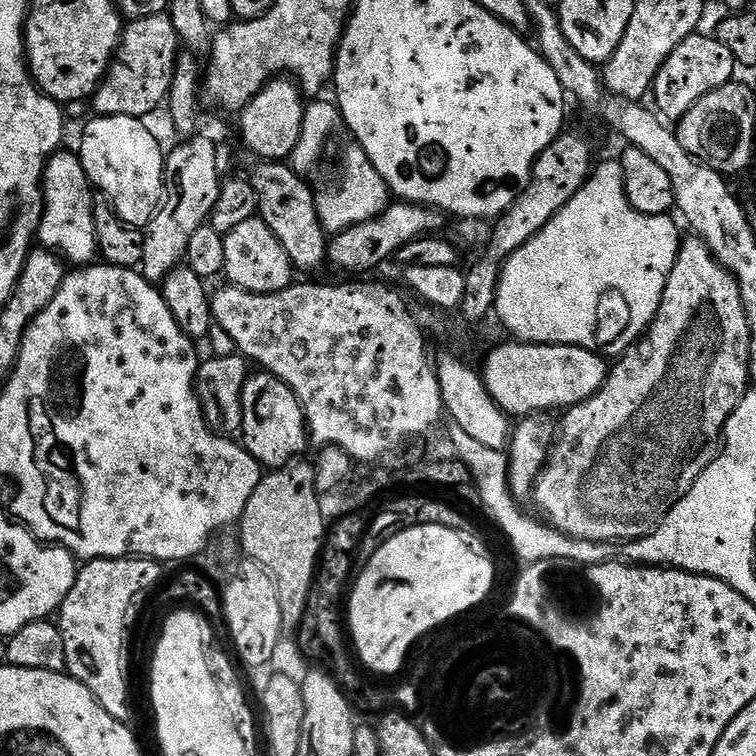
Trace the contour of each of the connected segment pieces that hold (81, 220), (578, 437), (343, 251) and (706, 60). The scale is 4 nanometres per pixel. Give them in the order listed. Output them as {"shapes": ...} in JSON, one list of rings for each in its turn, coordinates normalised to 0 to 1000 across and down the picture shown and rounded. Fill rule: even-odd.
{"shapes":[[[[89,198],[71,202],[58,222],[58,282],[53,290],[50,317],[91,351],[116,352],[128,343],[123,263],[124,250],[104,205]]],[[[915,310],[901,321],[899,333],[894,339],[892,352],[881,368],[881,378],[876,384],[873,403],[862,430],[856,439],[841,451],[839,459],[819,472],[820,481],[811,480],[804,493],[804,504],[772,534],[750,541],[745,546],[746,562],[738,566],[738,586],[731,591],[725,612],[714,626],[713,644],[725,646],[725,663],[720,667],[720,684],[724,692],[737,698],[743,706],[767,712],[775,717],[802,717],[819,720],[833,714],[847,714],[857,709],[886,680],[890,669],[899,663],[918,643],[918,638],[947,608],[955,597],[958,566],[963,562],[966,548],[981,532],[981,526],[992,516],[992,426],[987,421],[987,405],[981,402],[981,389],[976,384],[976,373],[971,362],[960,358],[942,340],[942,333],[925,312]]],[[[519,267],[508,282],[483,296],[471,296],[454,307],[443,308],[434,320],[433,348],[455,360],[492,360],[501,349],[517,345],[532,325],[548,320],[554,312],[570,312],[583,306],[590,292],[589,282],[578,275],[563,275],[554,270]]],[[[946,46],[909,48],[896,63],[881,77],[881,82],[870,93],[868,107],[862,111],[861,126],[868,127],[865,143],[880,160],[897,161],[914,146],[918,135],[923,135],[934,124],[950,119],[950,114],[964,110],[968,101],[976,95],[976,86],[971,71],[955,61]]]]}

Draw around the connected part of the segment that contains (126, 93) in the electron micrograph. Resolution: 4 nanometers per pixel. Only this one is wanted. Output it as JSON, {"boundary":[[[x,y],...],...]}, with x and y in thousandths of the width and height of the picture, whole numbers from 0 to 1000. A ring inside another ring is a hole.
{"boundary":[[[218,19],[173,28],[163,38],[148,86],[119,128],[120,147],[127,153],[196,156],[210,138],[213,142],[222,131],[233,75],[239,67],[241,60],[226,21]]]}

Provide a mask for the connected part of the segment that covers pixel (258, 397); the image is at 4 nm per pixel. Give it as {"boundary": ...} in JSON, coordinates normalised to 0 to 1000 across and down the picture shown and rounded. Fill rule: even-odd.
{"boundary":[[[348,489],[340,493],[340,497],[339,493],[329,496],[319,521],[323,549],[317,566],[320,586],[351,620],[378,619],[410,593],[407,560],[389,516],[384,516],[378,505]]]}

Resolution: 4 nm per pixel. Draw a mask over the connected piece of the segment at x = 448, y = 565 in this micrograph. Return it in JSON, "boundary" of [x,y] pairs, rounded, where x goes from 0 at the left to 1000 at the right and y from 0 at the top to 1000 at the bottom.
{"boundary":[[[548,696],[511,717],[475,753],[471,774],[460,790],[458,831],[466,852],[475,852],[492,882],[517,888],[529,878],[536,858],[556,837],[566,835],[599,811],[627,799],[642,783],[653,783],[656,757],[651,746],[630,725],[623,725],[602,698],[590,696]]]}

